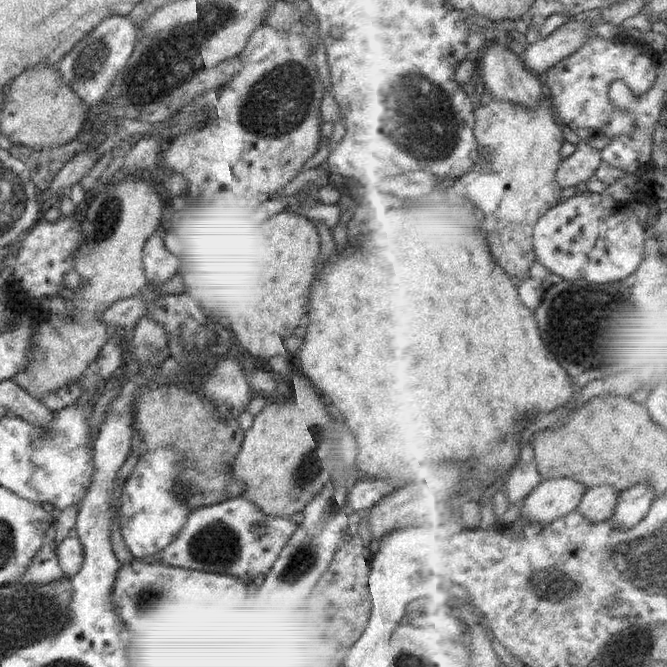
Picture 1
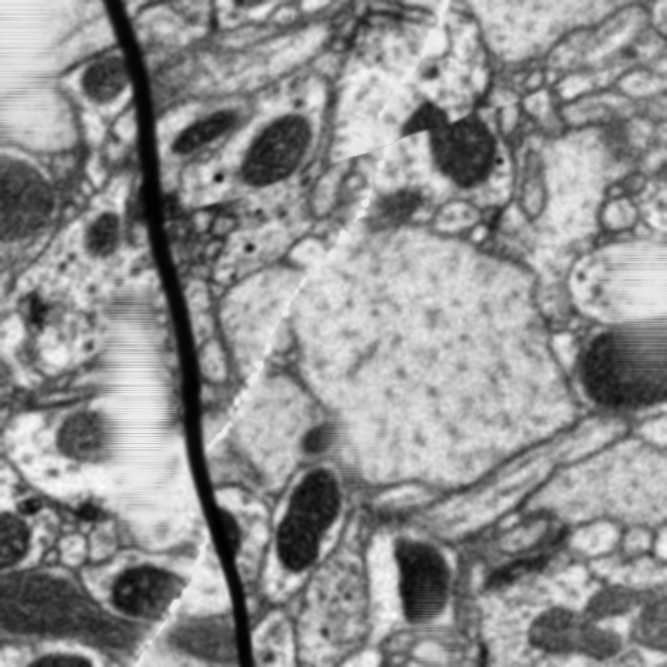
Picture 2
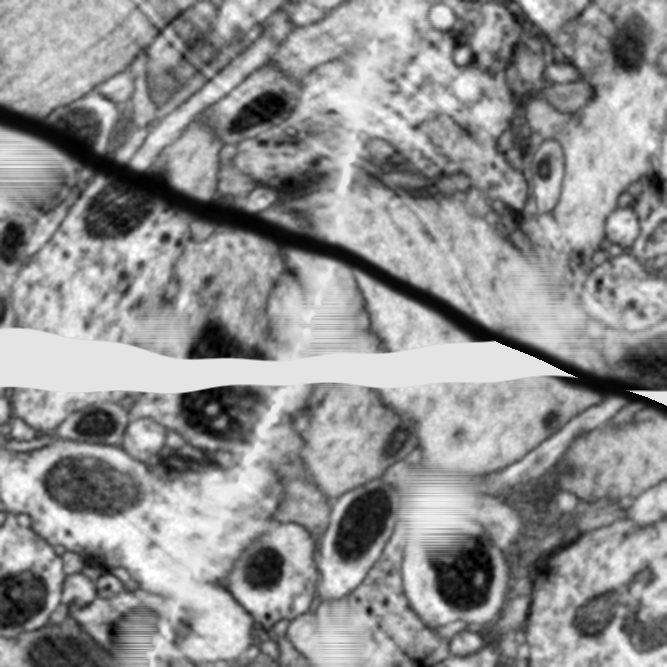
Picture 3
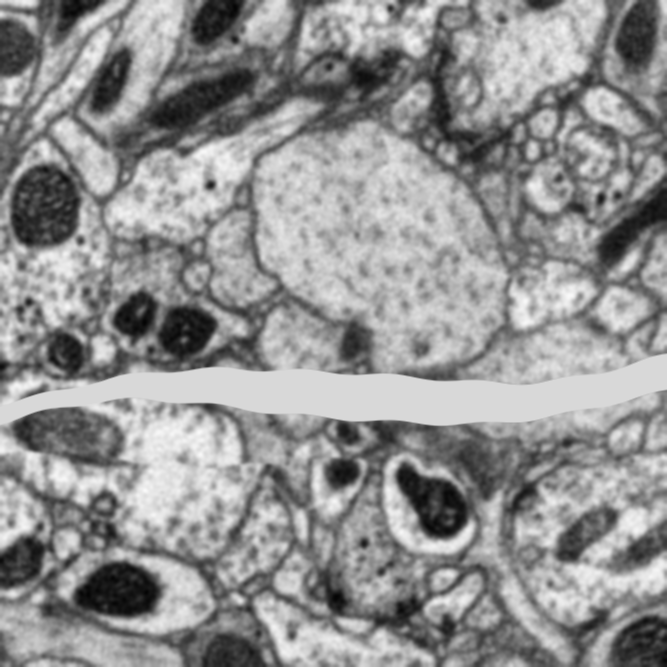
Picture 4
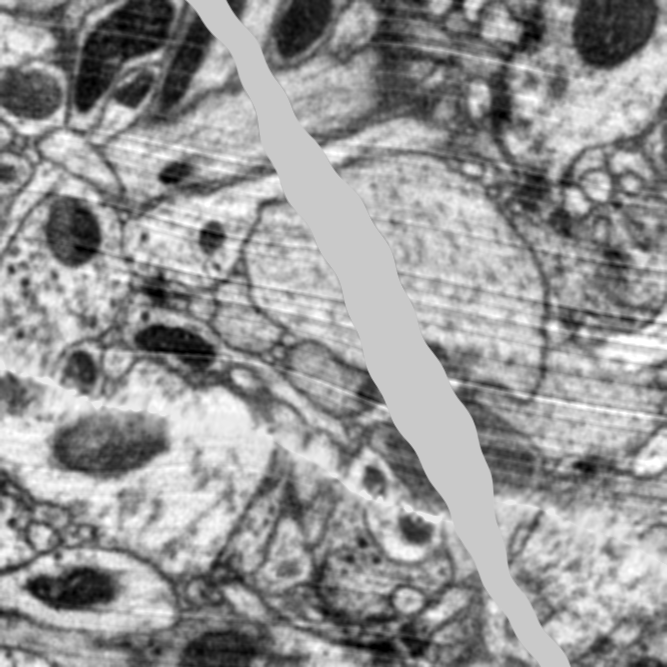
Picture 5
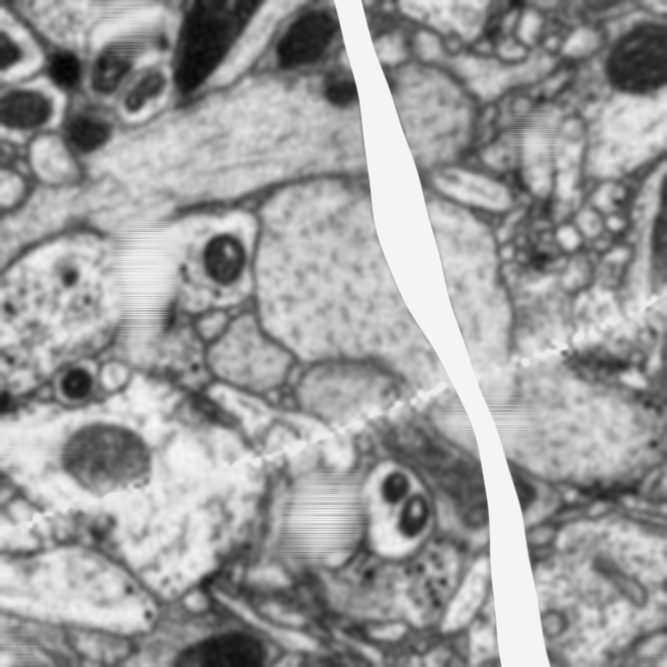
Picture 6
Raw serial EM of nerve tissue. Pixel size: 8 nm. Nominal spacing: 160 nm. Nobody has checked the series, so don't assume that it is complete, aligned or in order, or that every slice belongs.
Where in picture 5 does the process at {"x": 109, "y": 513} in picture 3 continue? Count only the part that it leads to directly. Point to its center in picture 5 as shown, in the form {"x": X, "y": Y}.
{"x": 172, "y": 467}

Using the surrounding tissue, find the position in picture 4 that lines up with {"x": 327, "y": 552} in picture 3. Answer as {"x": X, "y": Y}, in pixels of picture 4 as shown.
{"x": 299, "y": 509}

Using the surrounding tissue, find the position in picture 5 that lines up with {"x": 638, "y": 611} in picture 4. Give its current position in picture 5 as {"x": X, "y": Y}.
{"x": 625, "y": 653}

